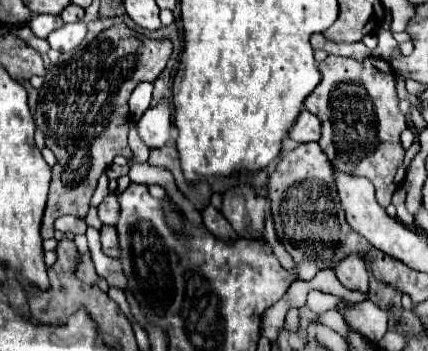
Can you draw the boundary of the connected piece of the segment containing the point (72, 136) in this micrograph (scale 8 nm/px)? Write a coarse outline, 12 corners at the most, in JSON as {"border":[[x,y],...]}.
{"border":[[125,23],[47,75],[35,123],[55,153],[41,237],[87,217],[131,157],[129,97],[173,53]]}

